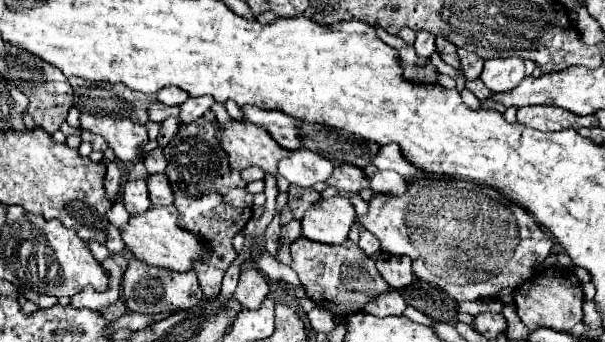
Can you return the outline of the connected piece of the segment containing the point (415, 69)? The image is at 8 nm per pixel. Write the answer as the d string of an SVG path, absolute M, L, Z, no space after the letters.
M401 63L401 69L403 69L403 77L417 85L437 85L439 83L439 71L433 63L427 63L427 65Z

